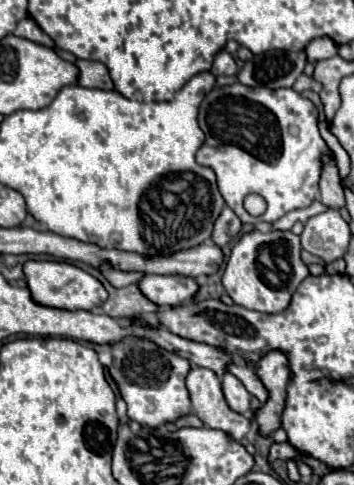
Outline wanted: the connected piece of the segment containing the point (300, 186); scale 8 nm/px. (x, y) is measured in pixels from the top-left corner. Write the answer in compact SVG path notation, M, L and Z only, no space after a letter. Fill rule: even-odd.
M240 82L216 86L200 104L198 124L206 140L196 152L196 162L214 170L224 202L242 222L272 224L290 210L310 206L318 196L320 158L330 154L330 148L318 134L318 110L292 88L246 88ZM292 124L298 126L296 136L288 132ZM248 194L260 194L268 202L262 216L250 216L244 210L242 202Z

